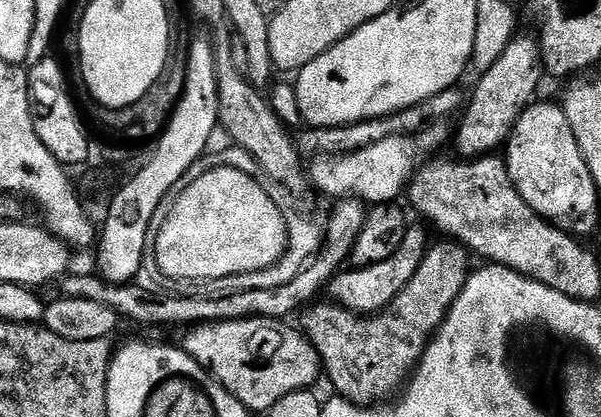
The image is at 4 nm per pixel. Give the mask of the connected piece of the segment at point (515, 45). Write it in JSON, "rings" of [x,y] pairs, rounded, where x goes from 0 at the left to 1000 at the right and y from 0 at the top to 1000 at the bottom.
{"rings":[[[855,86],[839,132],[832,132],[832,141],[794,187],[789,225],[780,225],[765,273],[769,293],[762,300],[762,321],[752,329],[764,379],[794,381],[827,369],[840,350],[869,269],[890,240],[889,221],[905,187],[902,120],[895,115],[894,86],[869,86]]]}

